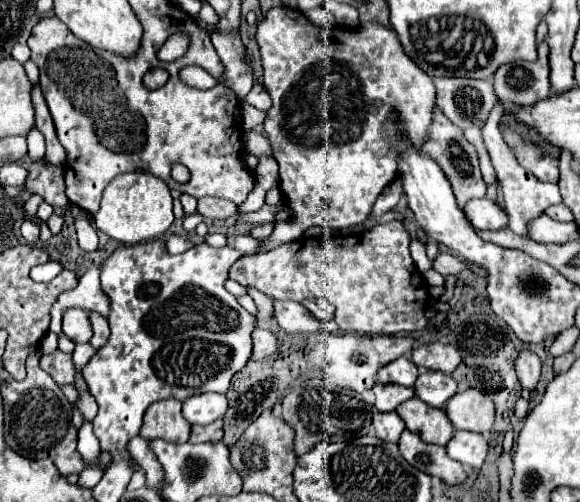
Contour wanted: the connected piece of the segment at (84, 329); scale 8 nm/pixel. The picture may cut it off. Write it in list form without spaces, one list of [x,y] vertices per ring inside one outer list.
[[[69,308],[63,314],[63,332],[73,342],[89,342],[93,336],[89,314],[81,308]]]

